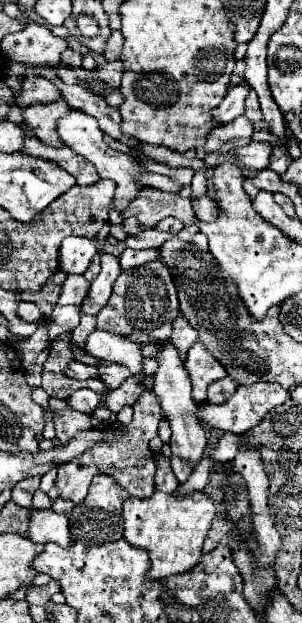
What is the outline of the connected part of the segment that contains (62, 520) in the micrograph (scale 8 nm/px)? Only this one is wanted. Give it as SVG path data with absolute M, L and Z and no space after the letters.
M32 509L28 523L28 539L34 543L58 543L60 547L70 547L70 531L68 517L64 513L56 513L52 509Z

